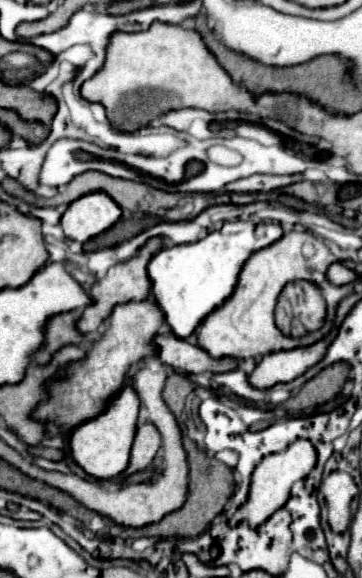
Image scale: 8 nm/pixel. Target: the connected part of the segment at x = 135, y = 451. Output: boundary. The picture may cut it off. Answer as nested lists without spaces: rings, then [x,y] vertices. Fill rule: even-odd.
[[[150,422],[138,426],[136,428],[136,438],[134,438],[134,444],[132,444],[130,466],[124,470],[122,476],[114,478],[114,482],[120,482],[126,476],[150,466],[156,452],[158,452],[158,448],[160,448],[160,432],[158,432],[158,428],[154,424],[150,424]]]

